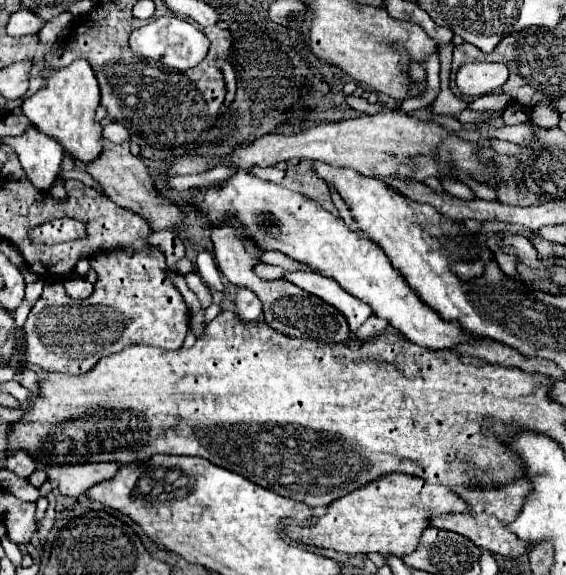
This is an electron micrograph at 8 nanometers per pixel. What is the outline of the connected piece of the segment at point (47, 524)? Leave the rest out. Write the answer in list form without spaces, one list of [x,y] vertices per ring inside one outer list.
[[[51,492],[46,495],[46,498],[48,499],[49,506],[39,524],[39,534],[40,534],[39,546],[41,547],[45,546],[49,532],[53,528],[55,522],[55,506],[56,506],[55,496]]]

